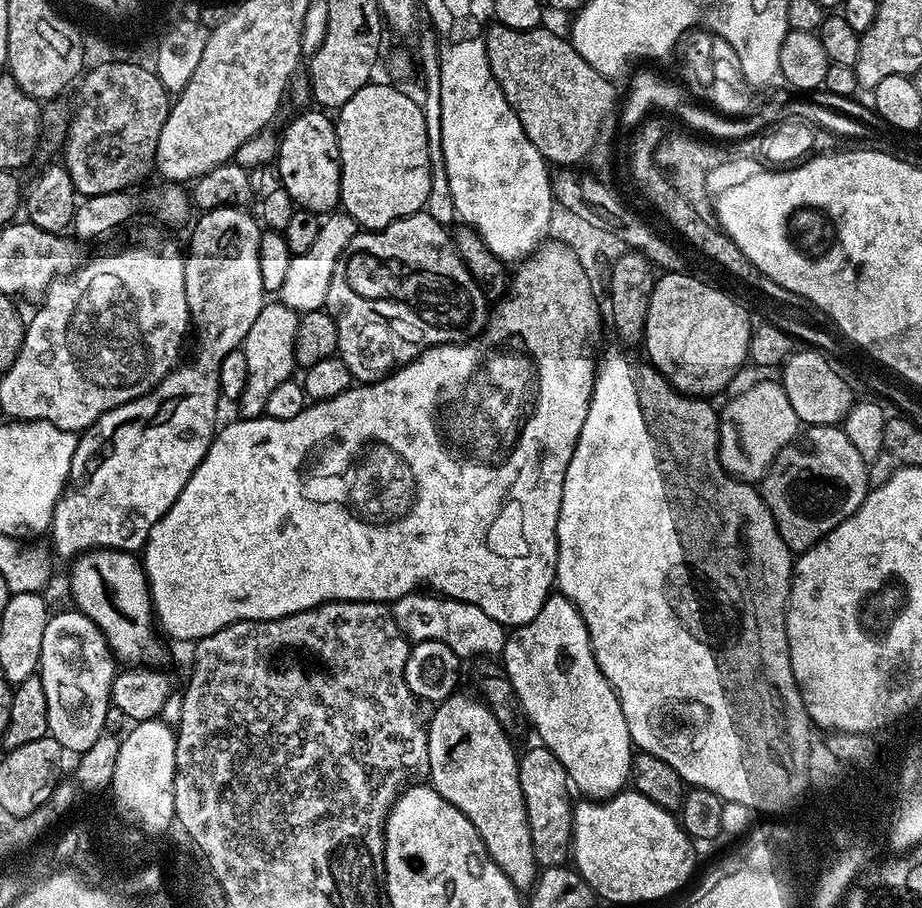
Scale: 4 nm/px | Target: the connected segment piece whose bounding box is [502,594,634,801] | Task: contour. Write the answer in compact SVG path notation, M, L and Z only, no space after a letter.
M550 594L542 610L538 610L530 622L513 627L507 633L503 660L502 671L514 690L523 719L525 716L532 723L536 740L548 748L565 768L571 787L576 787L581 797L598 801L609 800L617 792L625 791L632 775L634 755L630 730L626 726L620 700L594 658L586 622L582 622L582 614L578 614L574 602L565 596Z

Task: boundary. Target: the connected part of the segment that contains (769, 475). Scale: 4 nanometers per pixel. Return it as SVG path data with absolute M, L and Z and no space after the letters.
M813 424L805 427L792 443L772 459L772 465L758 484L782 542L794 554L813 548L846 518L860 509L868 496L868 464L854 450L843 427Z

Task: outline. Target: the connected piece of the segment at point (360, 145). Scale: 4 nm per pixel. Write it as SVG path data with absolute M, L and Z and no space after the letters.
M370 82L366 86L362 86L362 90L358 90L358 94L354 94L354 98L350 98L350 102L346 102L335 113L334 123L336 125L336 141L338 142L338 150L340 151L340 202L339 207L342 212L354 218L361 229L369 232L381 232L386 226L390 226L396 220L405 220L408 216L412 216L415 212L425 211L428 195L431 190L432 182L432 162L430 150L427 142L426 118L424 117L424 109L419 103L416 104L403 92L400 88L395 88L392 84L376 84Z

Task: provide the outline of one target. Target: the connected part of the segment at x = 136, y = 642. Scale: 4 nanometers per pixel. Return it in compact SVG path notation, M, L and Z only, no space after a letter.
M93 550L82 552L75 557L76 569L68 576L68 584L72 587L72 596L76 599L75 607L86 615L102 630L112 648L112 654L124 666L156 666L164 656L164 648L156 641L158 628L155 623L148 624L150 620L150 593L148 591L148 578L142 574L142 564L134 558L131 552L117 552L115 550Z

